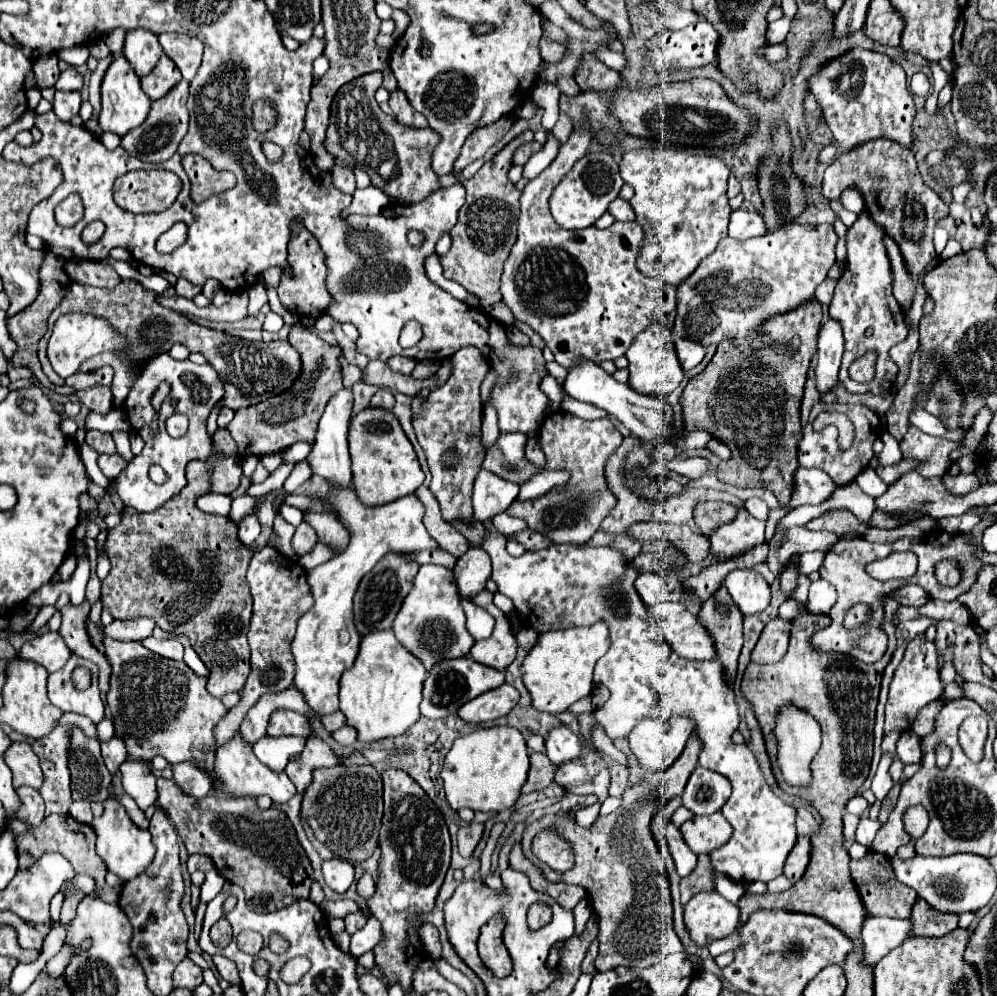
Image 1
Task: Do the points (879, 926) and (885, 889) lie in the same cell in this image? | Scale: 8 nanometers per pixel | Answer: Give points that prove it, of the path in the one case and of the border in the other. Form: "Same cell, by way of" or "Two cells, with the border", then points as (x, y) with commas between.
Two cells, with the border (869, 916), (886, 916), (898, 919), (911, 918)

